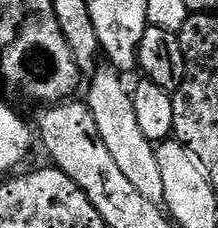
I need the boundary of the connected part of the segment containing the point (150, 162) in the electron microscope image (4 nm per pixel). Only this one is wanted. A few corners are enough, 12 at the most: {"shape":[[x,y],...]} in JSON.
{"shape":[[112,66],[92,73],[87,103],[111,158],[147,202],[164,205],[154,141]]}

